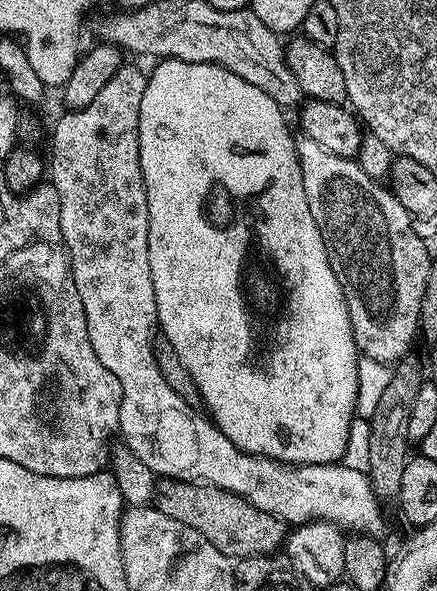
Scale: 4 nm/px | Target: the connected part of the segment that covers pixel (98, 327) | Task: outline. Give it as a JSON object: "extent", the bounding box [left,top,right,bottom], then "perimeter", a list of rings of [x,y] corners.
{"extent":[49,62,383,534],"perimeter":[[[131,62],[124,63],[117,74],[113,74],[113,78],[109,78],[109,83],[102,88],[101,94],[97,94],[97,98],[93,98],[93,102],[89,102],[89,106],[64,111],[64,116],[55,124],[55,133],[52,136],[50,133],[49,136],[49,142],[51,138],[49,183],[55,187],[61,198],[61,234],[67,252],[71,256],[73,282],[77,286],[81,306],[85,306],[85,322],[89,330],[89,342],[93,342],[93,350],[97,354],[97,358],[101,358],[101,366],[105,366],[105,370],[109,370],[121,386],[123,397],[119,403],[119,432],[121,437],[123,436],[122,443],[129,450],[133,450],[133,454],[137,454],[137,458],[141,458],[141,462],[145,462],[145,466],[149,466],[149,470],[155,473],[156,477],[211,484],[214,488],[220,488],[226,492],[231,492],[235,496],[240,496],[243,500],[248,500],[250,504],[257,506],[257,510],[269,512],[273,516],[278,516],[284,522],[292,520],[290,523],[295,526],[308,520],[327,520],[330,524],[334,524],[336,528],[346,530],[351,534],[379,534],[379,531],[383,528],[383,512],[379,509],[381,501],[375,496],[374,490],[371,488],[368,473],[350,469],[342,462],[292,466],[268,460],[265,456],[250,456],[247,452],[242,452],[200,409],[190,408],[180,396],[173,394],[172,388],[165,383],[165,378],[161,378],[161,370],[157,370],[157,358],[155,357],[157,302],[153,290],[153,274],[149,270],[149,202],[145,194],[145,178],[141,174],[141,162],[139,161],[139,111],[141,110],[141,94],[145,94],[147,78],[148,73],[146,71],[142,72],[141,69],[134,68]]]}

